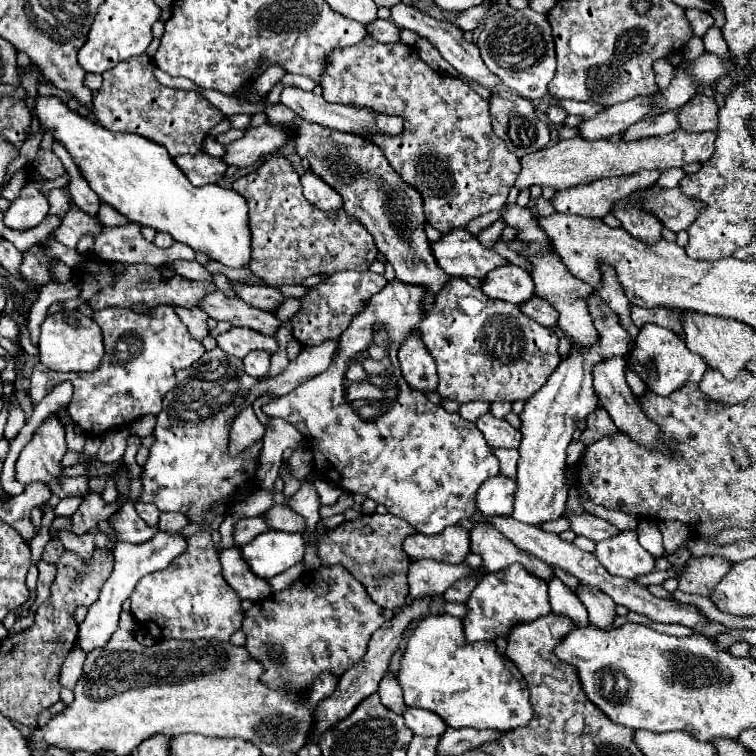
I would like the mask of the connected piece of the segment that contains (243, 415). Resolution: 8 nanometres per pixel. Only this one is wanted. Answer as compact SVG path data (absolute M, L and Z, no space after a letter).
M245 406L243 412L239 412L233 428L231 428L231 454L239 454L243 448L251 446L253 442L262 439L265 427L259 422L253 406Z

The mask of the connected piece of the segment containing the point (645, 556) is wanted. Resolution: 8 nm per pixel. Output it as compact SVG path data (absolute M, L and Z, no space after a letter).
M623 530L619 536L599 542L593 554L609 574L623 578L649 574L655 566L655 558L639 544L635 530Z

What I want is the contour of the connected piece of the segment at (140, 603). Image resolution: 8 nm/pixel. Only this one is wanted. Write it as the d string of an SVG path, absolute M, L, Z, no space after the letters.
M195 532L191 536L191 548L187 552L179 554L165 570L153 572L139 580L131 594L131 614L157 640L229 640L229 636L241 628L241 600L221 576L219 554L211 542L211 532Z

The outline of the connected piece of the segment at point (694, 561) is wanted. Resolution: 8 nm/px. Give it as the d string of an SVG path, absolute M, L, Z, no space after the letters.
M691 556L679 572L679 590L687 594L711 596L715 584L733 568L733 560L723 556Z

